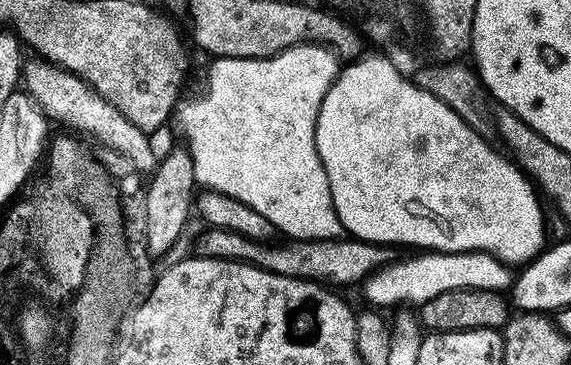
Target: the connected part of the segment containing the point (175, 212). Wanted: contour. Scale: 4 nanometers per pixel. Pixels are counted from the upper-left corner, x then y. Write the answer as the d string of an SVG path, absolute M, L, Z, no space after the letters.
M187 147L176 148L168 157L161 159L151 173L148 193L144 196L144 228L148 231L148 248L154 255L168 252L176 244L184 223L188 220L188 211L194 208L194 191L197 187L192 154Z

